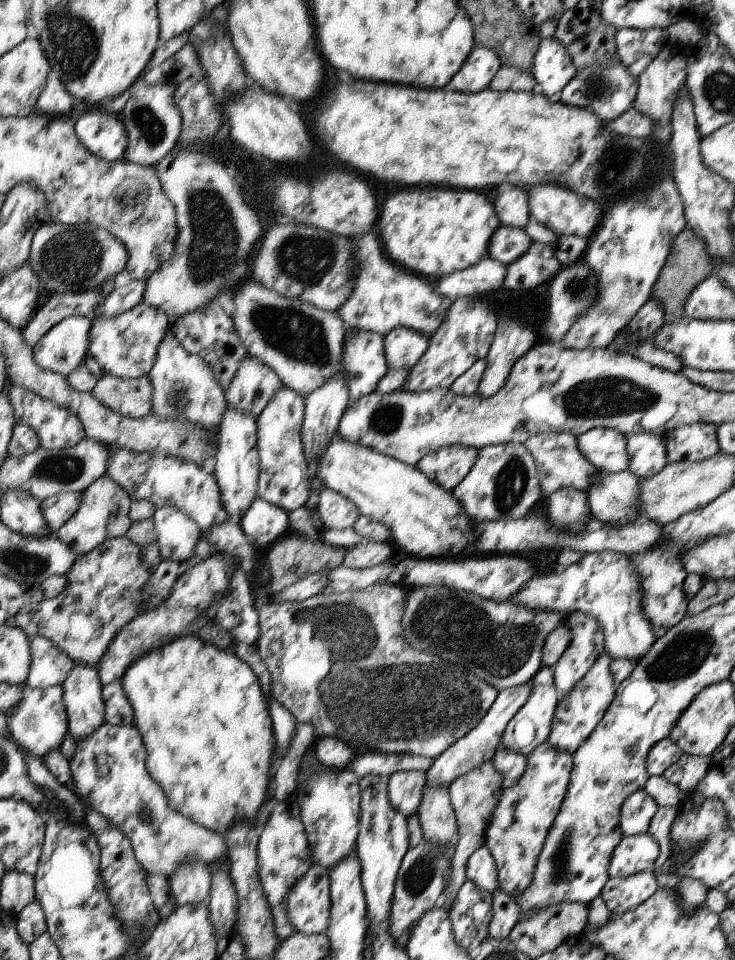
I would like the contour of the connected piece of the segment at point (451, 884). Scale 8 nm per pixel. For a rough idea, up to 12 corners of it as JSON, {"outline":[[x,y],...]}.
{"outline":[[488,761],[449,788],[457,820],[448,884],[438,904],[450,910],[467,879],[467,860],[504,790]]}

